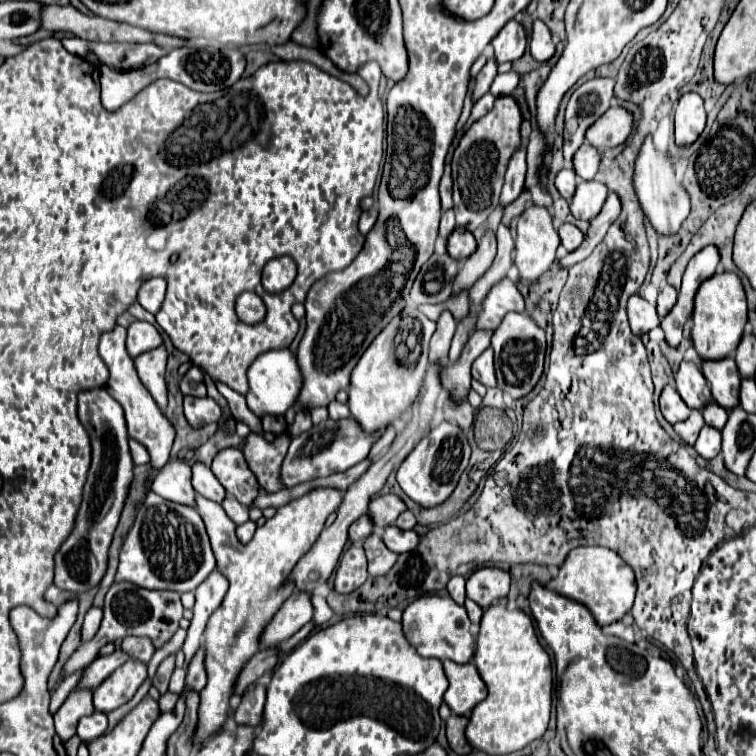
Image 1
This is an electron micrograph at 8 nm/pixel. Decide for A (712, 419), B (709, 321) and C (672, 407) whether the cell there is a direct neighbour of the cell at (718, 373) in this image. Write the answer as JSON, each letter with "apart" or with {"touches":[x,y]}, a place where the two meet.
{"A":{"touches":[719,405]},"B":{"touches":[717,359]},"C":"apart"}

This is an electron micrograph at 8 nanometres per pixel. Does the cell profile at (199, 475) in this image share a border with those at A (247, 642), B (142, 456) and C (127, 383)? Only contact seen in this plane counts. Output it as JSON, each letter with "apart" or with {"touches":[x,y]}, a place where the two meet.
{"A":{"touches":[208,498]},"B":"apart","C":"apart"}

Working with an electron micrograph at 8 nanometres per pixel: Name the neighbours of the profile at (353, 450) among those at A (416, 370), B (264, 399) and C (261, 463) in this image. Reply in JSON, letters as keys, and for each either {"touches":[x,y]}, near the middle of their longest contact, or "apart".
{"A":{"touches":[361,426]},"B":"apart","C":{"touches":[282,463]}}

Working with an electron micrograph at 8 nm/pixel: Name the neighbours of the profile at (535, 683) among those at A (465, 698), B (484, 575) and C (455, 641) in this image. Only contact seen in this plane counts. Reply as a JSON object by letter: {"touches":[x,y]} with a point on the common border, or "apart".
{"A":{"touches":[484,684]},"B":{"touches":[493,603]},"C":{"touches":[474,646]}}

